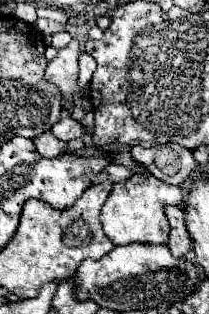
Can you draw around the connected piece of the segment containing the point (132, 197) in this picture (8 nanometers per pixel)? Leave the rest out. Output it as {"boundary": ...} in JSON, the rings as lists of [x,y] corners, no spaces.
{"boundary":[[[132,175],[128,181],[116,183],[106,199],[100,221],[104,235],[112,239],[114,245],[128,243],[150,243],[150,245],[166,245],[168,243],[168,219],[164,215],[164,205],[182,205],[184,193],[180,187],[164,185],[152,175]]]}

